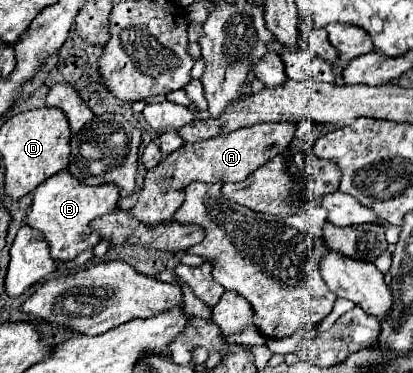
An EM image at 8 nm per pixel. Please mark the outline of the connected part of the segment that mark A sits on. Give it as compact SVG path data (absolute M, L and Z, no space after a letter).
M261 122L257 126L247 126L229 134L221 134L211 140L203 140L197 144L185 144L179 150L165 156L161 166L147 170L145 186L139 192L139 200L131 214L139 218L143 224L153 226L173 218L175 210L184 200L187 184L199 182L241 182L249 174L253 174L259 166L263 166L269 158L277 156L287 148L293 140L295 124L293 122Z

